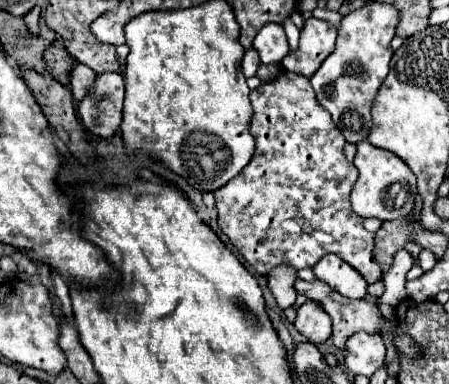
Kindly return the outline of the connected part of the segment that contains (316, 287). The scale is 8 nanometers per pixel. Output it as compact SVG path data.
M298 279L294 287L308 299L322 303L324 311L332 317L332 339L338 349L342 349L346 339L358 331L382 333L386 329L376 301L346 299L344 295L338 295L338 291L332 291L332 287L326 287L322 281Z

